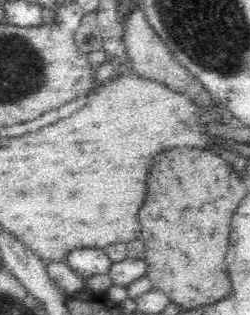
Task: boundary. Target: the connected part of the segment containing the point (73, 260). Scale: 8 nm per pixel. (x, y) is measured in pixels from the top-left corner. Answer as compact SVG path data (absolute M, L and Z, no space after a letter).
M78 248L69 251L64 257L64 263L83 279L90 275L106 274L111 265L110 258L100 248Z

